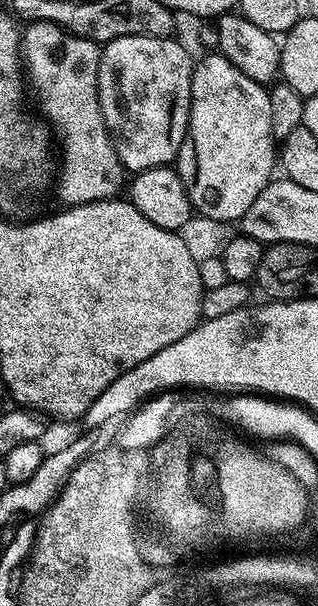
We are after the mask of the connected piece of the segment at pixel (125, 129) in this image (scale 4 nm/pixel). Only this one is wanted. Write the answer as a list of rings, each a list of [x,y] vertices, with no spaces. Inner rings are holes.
[[[121,36],[112,42],[108,42],[102,48],[100,58],[100,70],[98,71],[98,97],[100,98],[100,110],[106,123],[107,130],[114,142],[114,149],[118,152],[118,160],[122,163],[127,173],[137,174],[149,168],[164,168],[173,165],[177,161],[179,152],[183,151],[188,140],[188,129],[190,126],[190,76],[194,73],[194,64],[186,53],[182,44],[177,44],[177,39],[152,38],[151,36]]]

